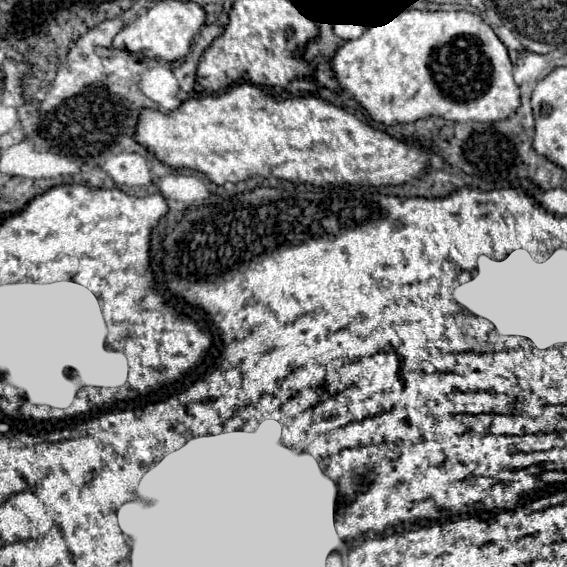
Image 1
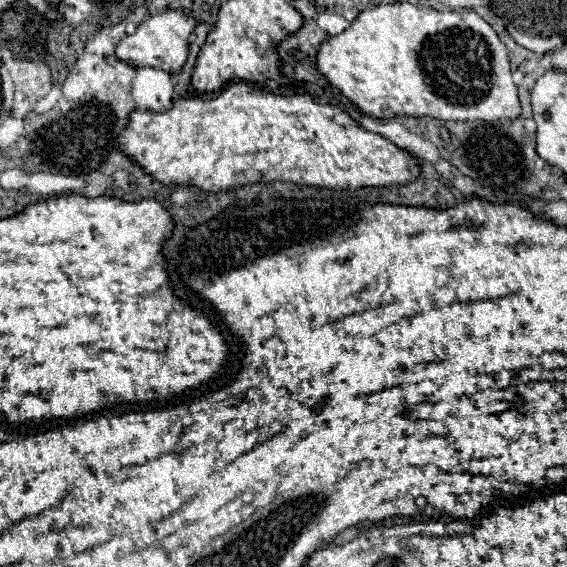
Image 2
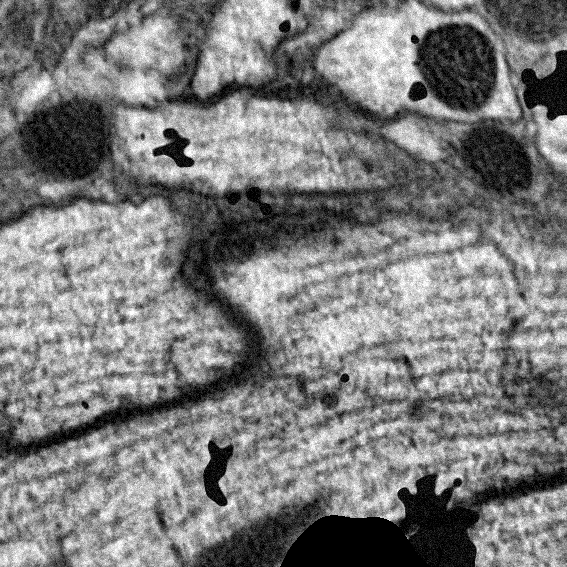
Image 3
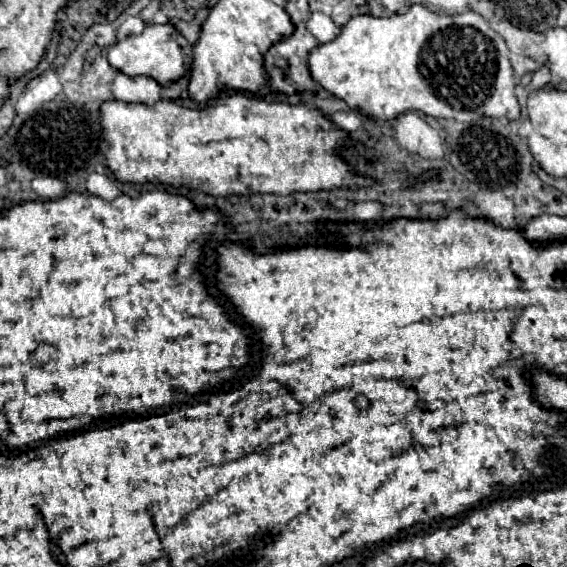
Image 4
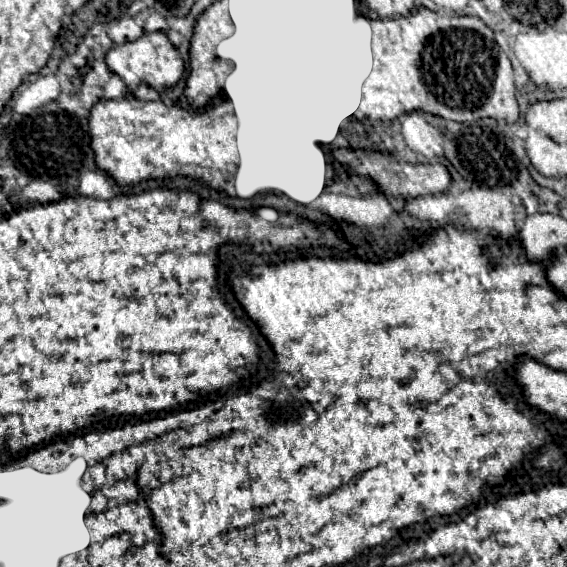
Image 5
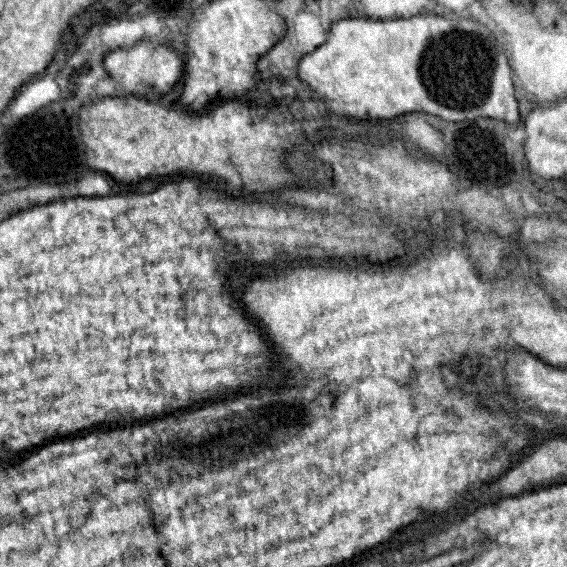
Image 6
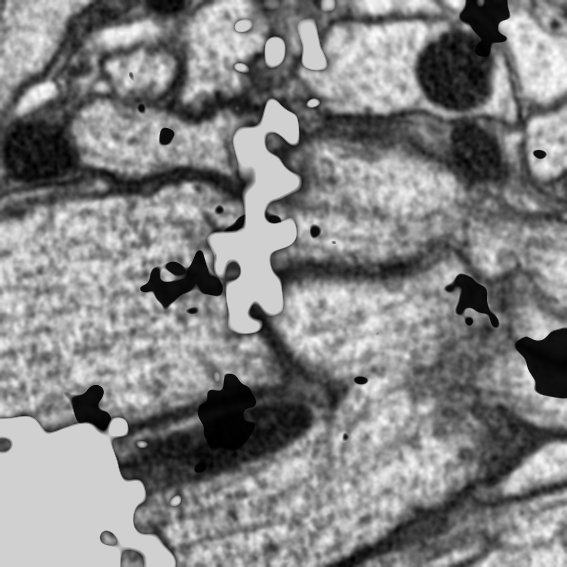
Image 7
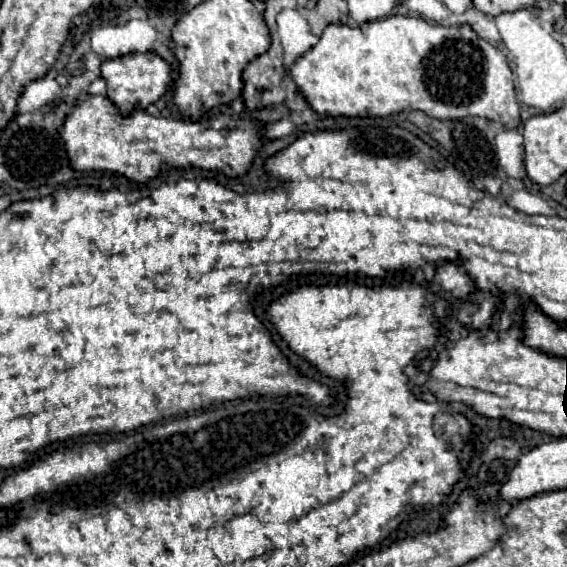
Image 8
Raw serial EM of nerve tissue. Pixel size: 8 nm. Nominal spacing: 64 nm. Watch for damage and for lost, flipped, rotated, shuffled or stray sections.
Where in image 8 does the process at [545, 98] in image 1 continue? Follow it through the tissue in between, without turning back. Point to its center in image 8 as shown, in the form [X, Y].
[556, 143]

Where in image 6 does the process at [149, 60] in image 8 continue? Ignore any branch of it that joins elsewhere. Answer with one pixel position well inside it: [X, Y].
[151, 67]

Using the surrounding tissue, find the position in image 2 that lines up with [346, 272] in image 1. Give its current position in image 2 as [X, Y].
[349, 287]

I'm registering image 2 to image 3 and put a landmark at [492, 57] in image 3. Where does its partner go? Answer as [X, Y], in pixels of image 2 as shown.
[494, 56]

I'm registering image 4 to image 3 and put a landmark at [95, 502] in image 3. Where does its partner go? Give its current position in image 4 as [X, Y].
[92, 500]

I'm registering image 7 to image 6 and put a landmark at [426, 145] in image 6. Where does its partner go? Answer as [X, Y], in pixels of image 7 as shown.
[426, 145]

